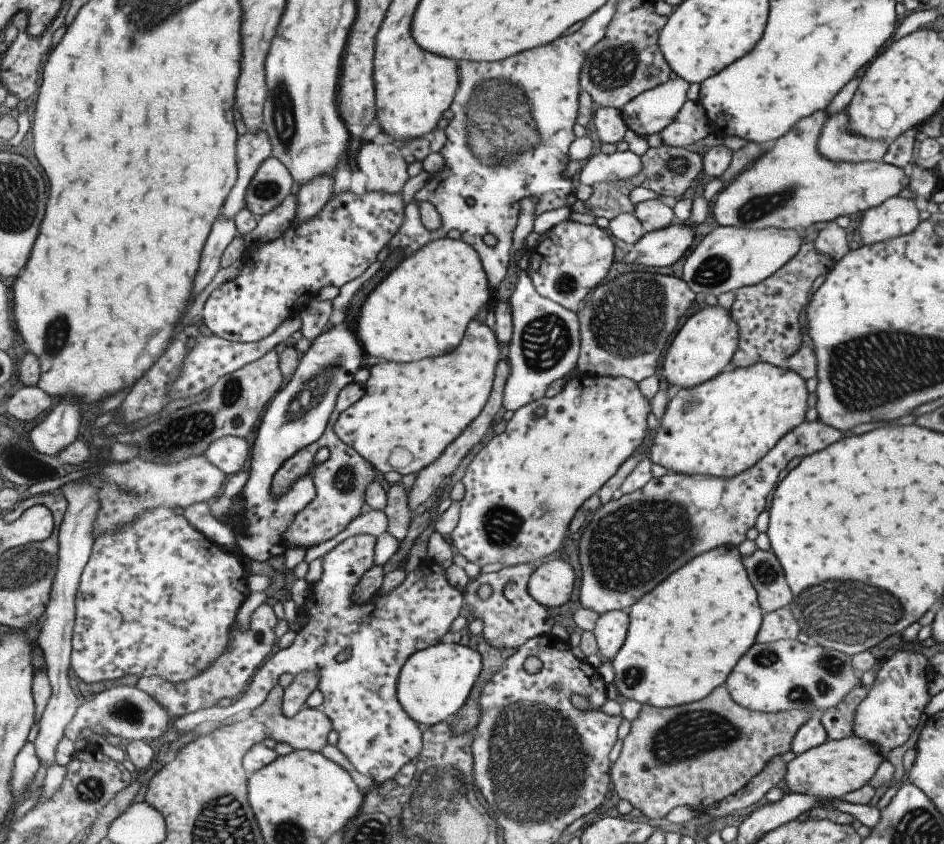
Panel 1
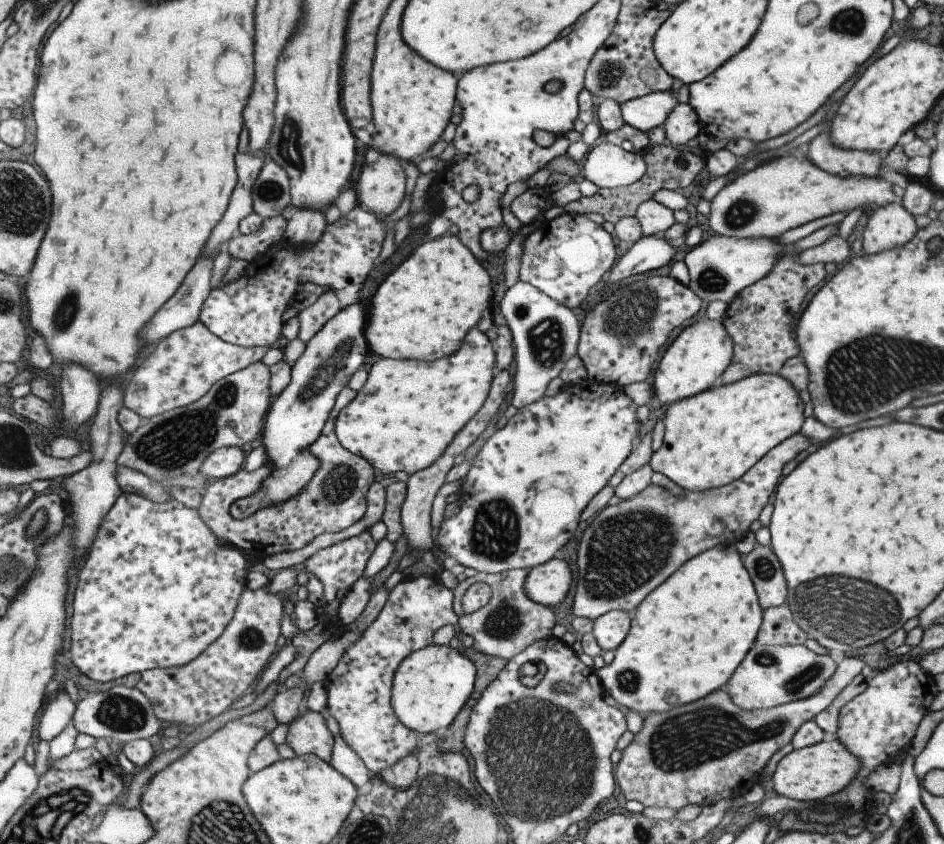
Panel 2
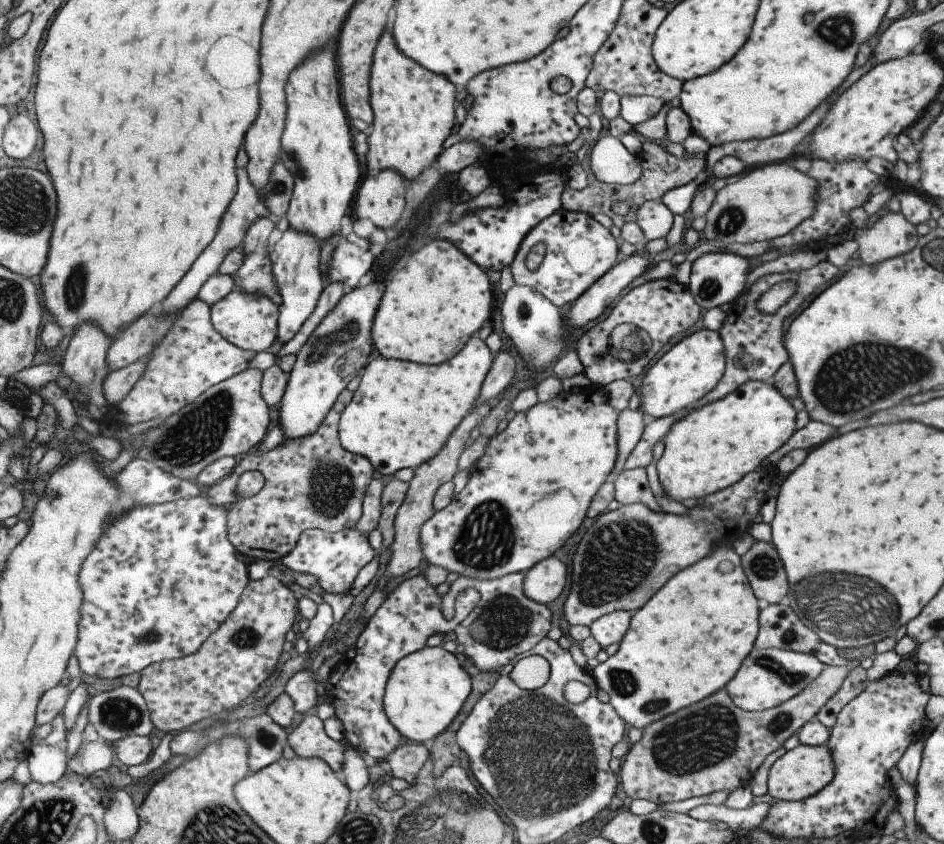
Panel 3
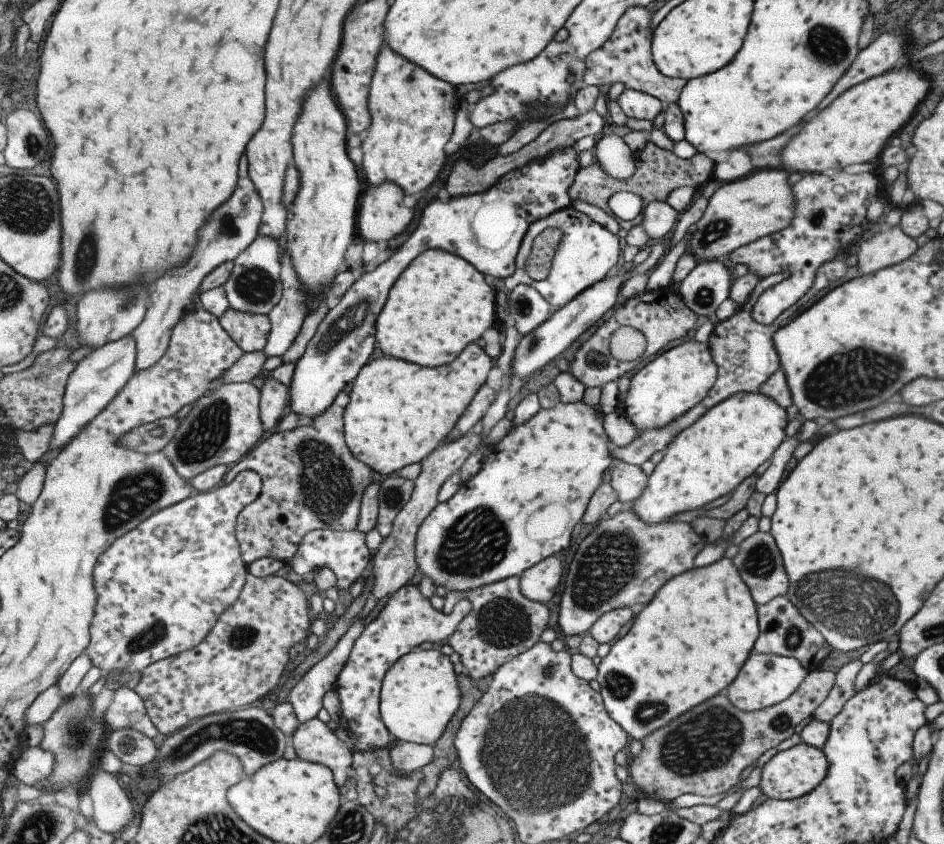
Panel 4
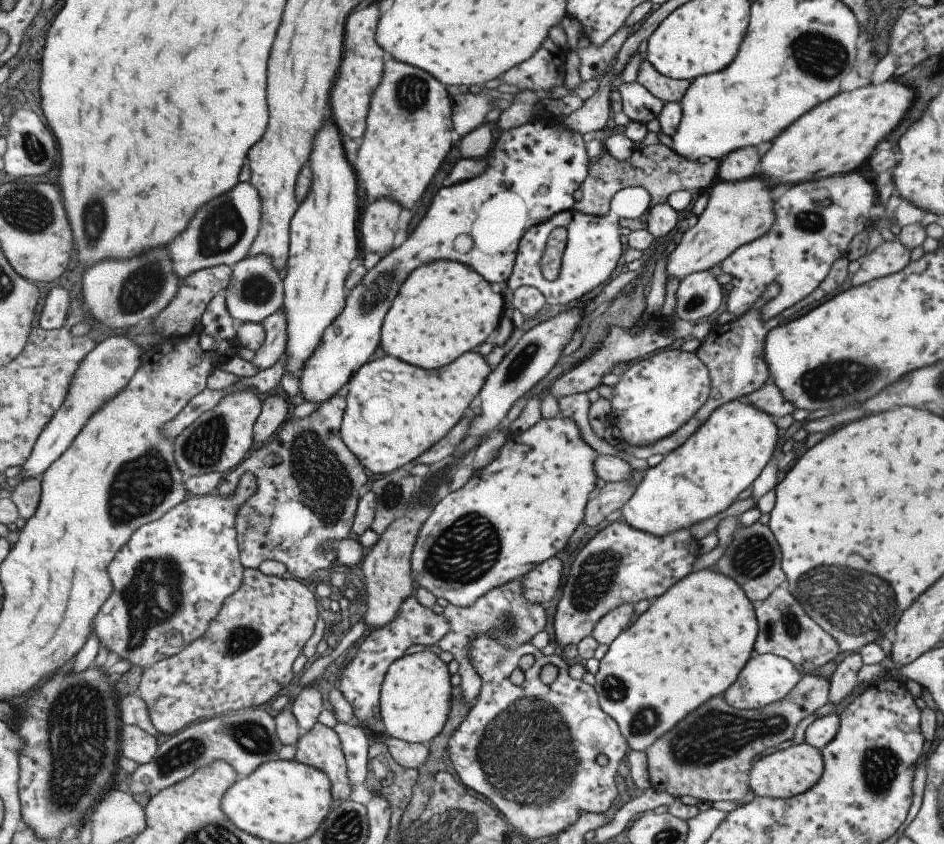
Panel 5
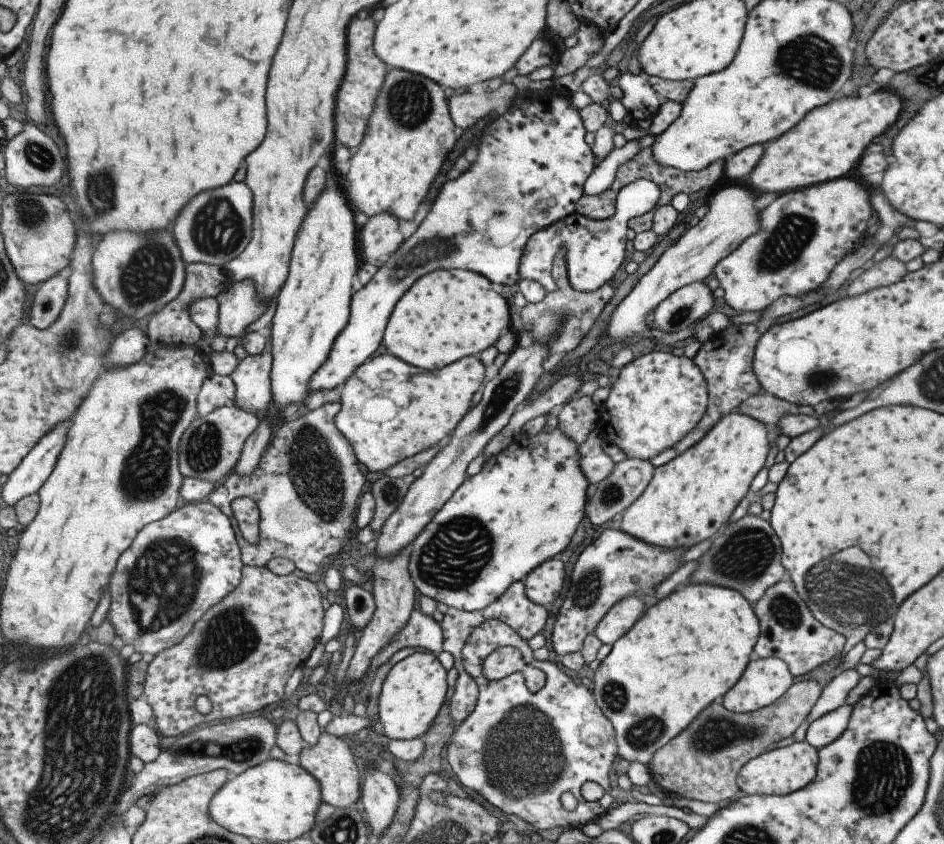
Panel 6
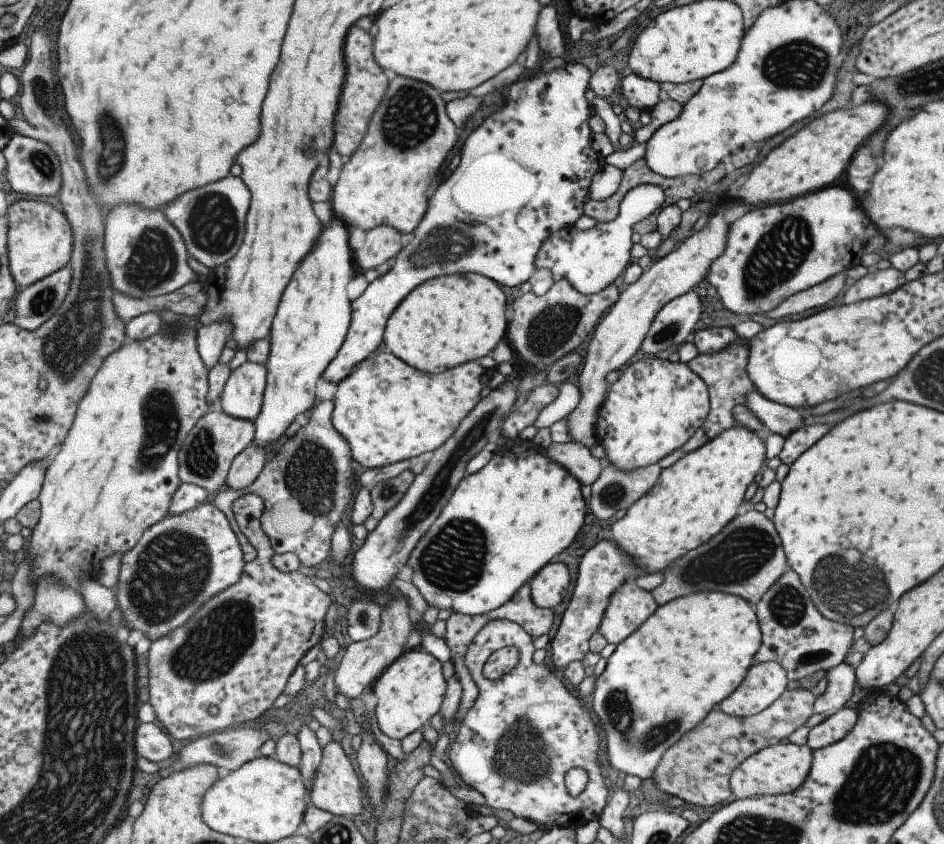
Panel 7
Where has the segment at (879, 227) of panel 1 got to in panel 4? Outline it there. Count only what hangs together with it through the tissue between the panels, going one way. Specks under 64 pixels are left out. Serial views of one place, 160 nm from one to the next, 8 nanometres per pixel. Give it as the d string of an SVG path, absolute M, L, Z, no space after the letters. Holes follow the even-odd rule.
M899 225L889 227L885 232L879 231L863 240L859 238L856 254L859 275L877 272L905 260L917 248L915 239L907 236Z

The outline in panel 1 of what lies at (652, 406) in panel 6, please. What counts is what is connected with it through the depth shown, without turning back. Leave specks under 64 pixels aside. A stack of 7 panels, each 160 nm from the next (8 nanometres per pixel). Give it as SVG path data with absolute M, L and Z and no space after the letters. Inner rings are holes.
M705 305L683 321L675 332L663 360L661 374L679 388L691 388L717 376L730 363L738 346L738 326L719 305Z

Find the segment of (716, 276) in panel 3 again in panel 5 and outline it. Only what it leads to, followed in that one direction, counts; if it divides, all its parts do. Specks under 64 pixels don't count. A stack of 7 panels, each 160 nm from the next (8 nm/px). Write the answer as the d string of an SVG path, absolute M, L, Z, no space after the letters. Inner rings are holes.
M707 270L684 276L675 292L675 318L697 323L711 316L723 302L722 285Z

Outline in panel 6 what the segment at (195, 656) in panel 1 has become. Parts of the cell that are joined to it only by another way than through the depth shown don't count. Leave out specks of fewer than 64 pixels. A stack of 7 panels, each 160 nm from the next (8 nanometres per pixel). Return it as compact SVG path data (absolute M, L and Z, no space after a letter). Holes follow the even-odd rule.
M207 500L182 502L169 516L148 524L129 550L118 560L110 584L111 606L108 619L113 623L119 644L131 644L145 658L152 659L181 644L209 608L219 604L241 583L244 575L241 548L229 516Z

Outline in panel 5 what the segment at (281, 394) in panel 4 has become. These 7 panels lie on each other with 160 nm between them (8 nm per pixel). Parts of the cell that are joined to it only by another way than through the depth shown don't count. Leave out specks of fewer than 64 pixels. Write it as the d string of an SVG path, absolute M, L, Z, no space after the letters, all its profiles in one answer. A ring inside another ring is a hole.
M277 394L269 395L262 401L262 414L254 426L256 442L267 442L278 433L289 418L289 403L288 398Z

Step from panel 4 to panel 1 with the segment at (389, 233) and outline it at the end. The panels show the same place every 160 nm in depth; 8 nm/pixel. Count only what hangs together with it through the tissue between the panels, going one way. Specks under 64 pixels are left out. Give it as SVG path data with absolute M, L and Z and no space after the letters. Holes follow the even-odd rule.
M396 142L384 145L365 143L357 156L358 168L367 176L369 191L395 194L409 182L407 162L403 158L401 145Z

